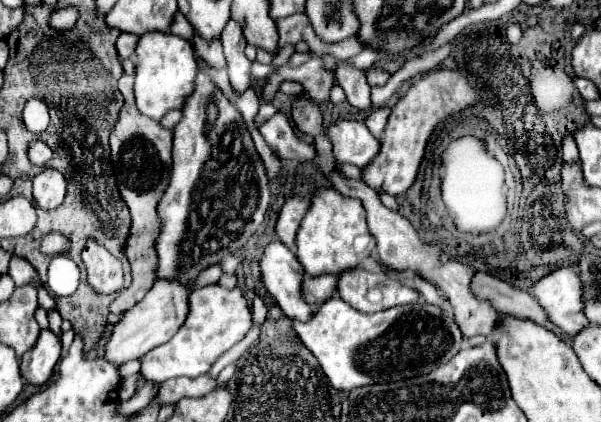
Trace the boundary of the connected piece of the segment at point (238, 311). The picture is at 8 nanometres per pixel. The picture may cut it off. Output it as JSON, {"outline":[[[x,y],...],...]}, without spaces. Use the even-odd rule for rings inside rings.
{"outline":[[[220,284],[198,288],[190,296],[190,312],[186,322],[180,326],[180,330],[170,342],[142,356],[140,372],[146,380],[156,380],[156,382],[164,382],[168,378],[178,378],[178,376],[196,378],[208,374],[212,364],[228,348],[240,342],[250,326],[252,326],[252,312],[240,288],[224,288]]]}

